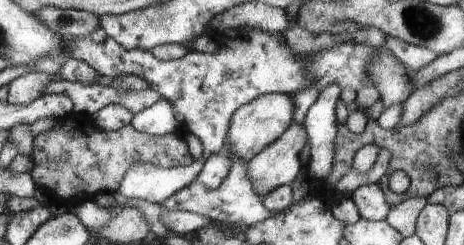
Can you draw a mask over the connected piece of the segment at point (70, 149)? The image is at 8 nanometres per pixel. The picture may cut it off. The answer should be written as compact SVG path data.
M74 112L59 121L56 127L49 128L33 138L30 176L36 188L42 191L45 202L60 205L68 211L81 201L91 199L98 191L115 192L123 181L126 169L135 161L164 169L185 166L193 162L181 132L150 136L135 131L129 123L115 132L104 132L92 124L89 115Z

